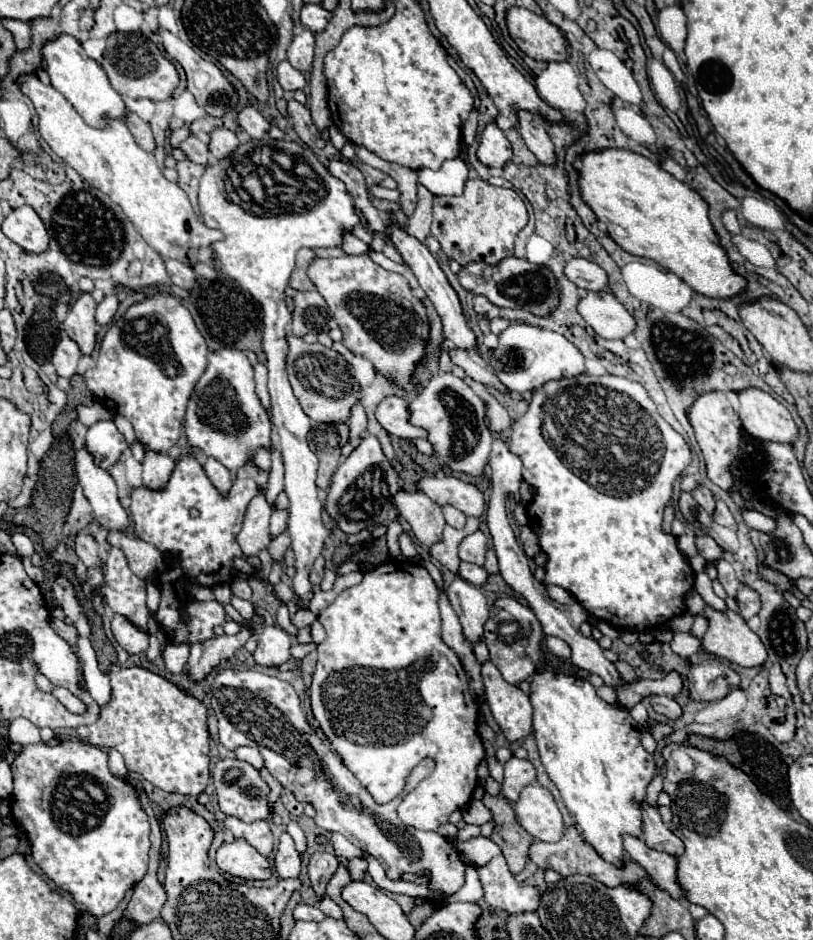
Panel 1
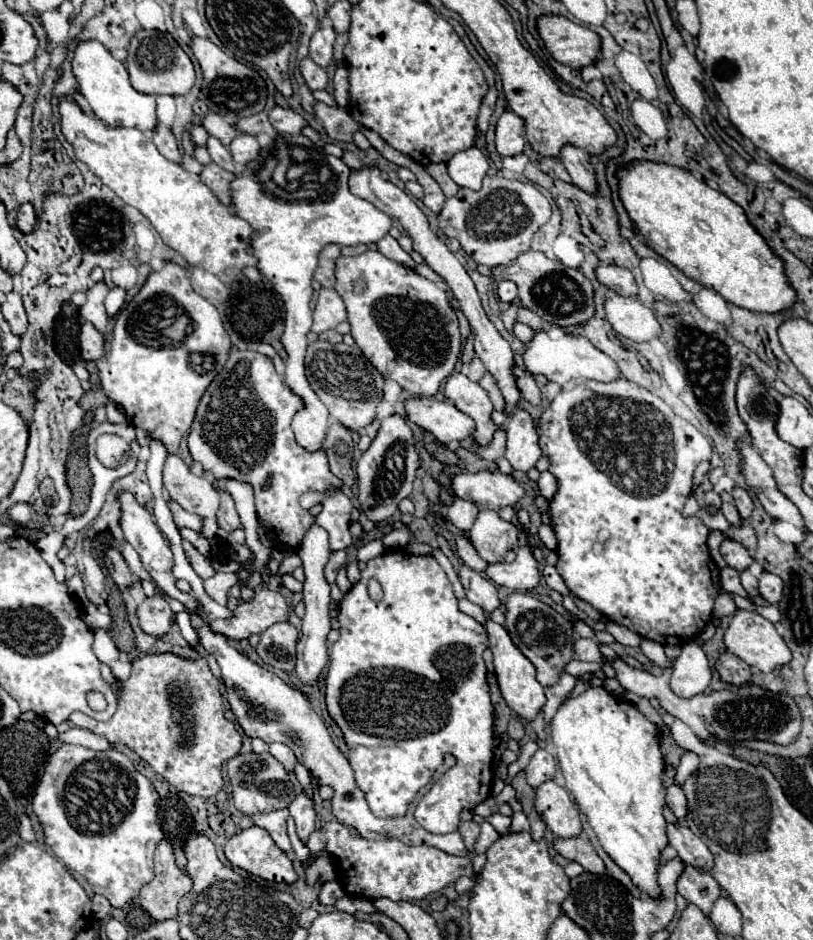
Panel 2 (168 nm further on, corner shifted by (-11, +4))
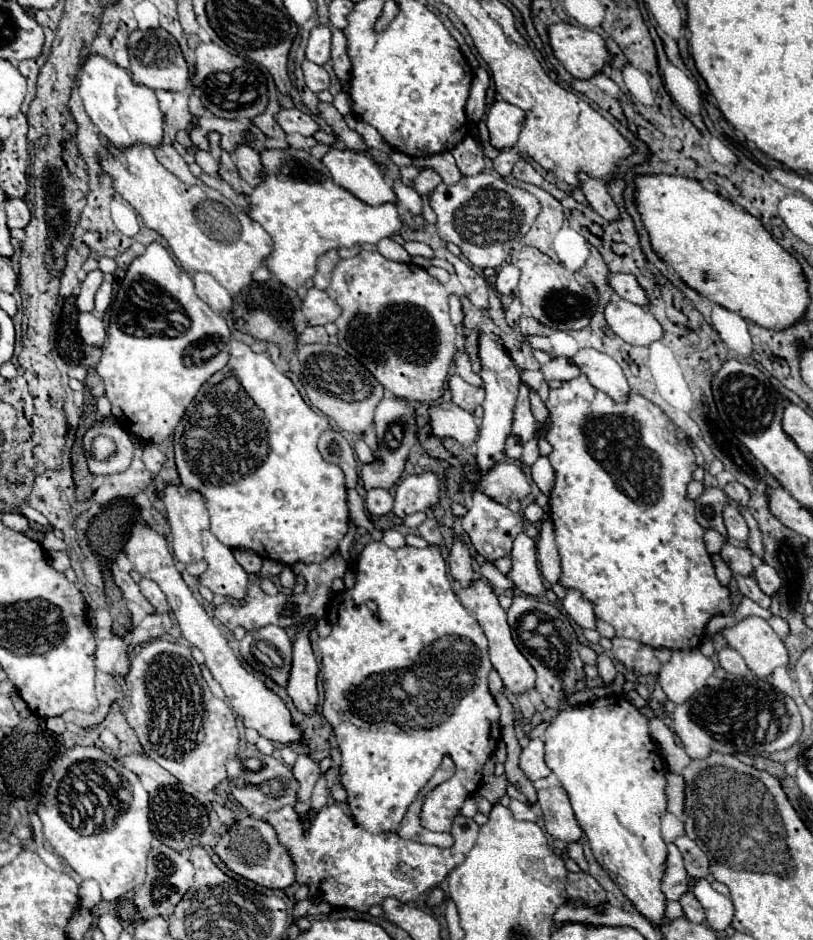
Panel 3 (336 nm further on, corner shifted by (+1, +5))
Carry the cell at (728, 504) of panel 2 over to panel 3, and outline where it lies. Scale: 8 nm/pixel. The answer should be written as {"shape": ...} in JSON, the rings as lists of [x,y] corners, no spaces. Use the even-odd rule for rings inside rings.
{"shape":[[[725,504],[723,508],[723,524],[727,528],[727,536],[737,540],[737,542],[745,542],[747,536],[749,536],[749,530],[747,530],[747,524],[743,520],[743,516],[739,514],[739,510],[731,504]]]}

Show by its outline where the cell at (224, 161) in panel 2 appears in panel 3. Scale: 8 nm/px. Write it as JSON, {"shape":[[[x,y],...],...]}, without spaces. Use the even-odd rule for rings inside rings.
{"shape":[[[221,152],[221,158],[219,158],[219,176],[231,184],[237,192],[243,192],[241,190],[241,180],[239,180],[239,174],[237,174],[237,168],[235,168],[235,162],[233,162],[233,156],[227,154],[227,152]]]}

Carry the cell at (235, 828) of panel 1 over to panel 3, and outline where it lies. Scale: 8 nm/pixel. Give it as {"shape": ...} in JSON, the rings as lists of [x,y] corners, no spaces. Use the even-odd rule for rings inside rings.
{"shape":[[[337,804],[325,806],[317,820],[313,820],[307,834],[303,832],[303,824],[297,820],[291,806],[269,812],[265,822],[275,828],[277,840],[289,850],[289,856],[297,866],[297,882],[309,886],[309,896],[321,894],[321,898],[335,908],[351,908],[359,912],[367,912],[369,906],[381,904],[381,900],[387,896],[407,904],[417,900],[430,888],[439,886],[451,870],[463,864],[479,834],[475,820],[461,816],[461,850],[455,846],[449,850],[437,848],[403,840],[393,832],[371,834],[359,828],[355,820]]]}

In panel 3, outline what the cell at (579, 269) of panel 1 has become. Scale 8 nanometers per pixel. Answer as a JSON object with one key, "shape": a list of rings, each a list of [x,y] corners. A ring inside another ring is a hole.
{"shape":[[[611,274],[609,276],[609,286],[613,288],[615,294],[619,294],[623,300],[629,300],[633,304],[647,304],[647,298],[645,298],[645,292],[641,290],[641,286],[637,284],[635,276],[631,274]]]}

